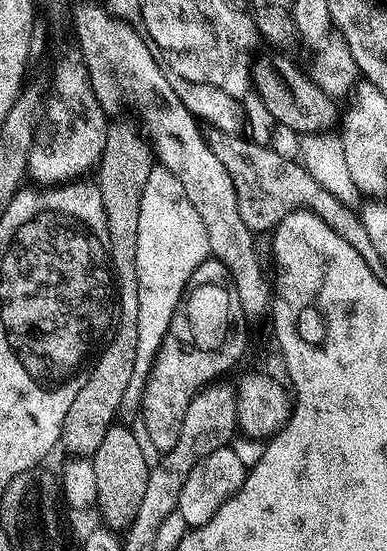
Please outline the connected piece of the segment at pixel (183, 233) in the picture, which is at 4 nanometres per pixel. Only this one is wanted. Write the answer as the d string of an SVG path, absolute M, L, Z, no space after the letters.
M155 167L150 173L152 179L148 179L148 183L156 187L156 193L162 201L158 205L158 209L162 209L162 217L140 217L142 277L138 280L140 287L138 363L142 367L154 364L154 359L164 343L164 335L168 335L172 315L186 291L188 271L210 257L208 231L204 231L204 223L200 223L196 207L188 203L184 187L180 187L178 180L167 169Z

